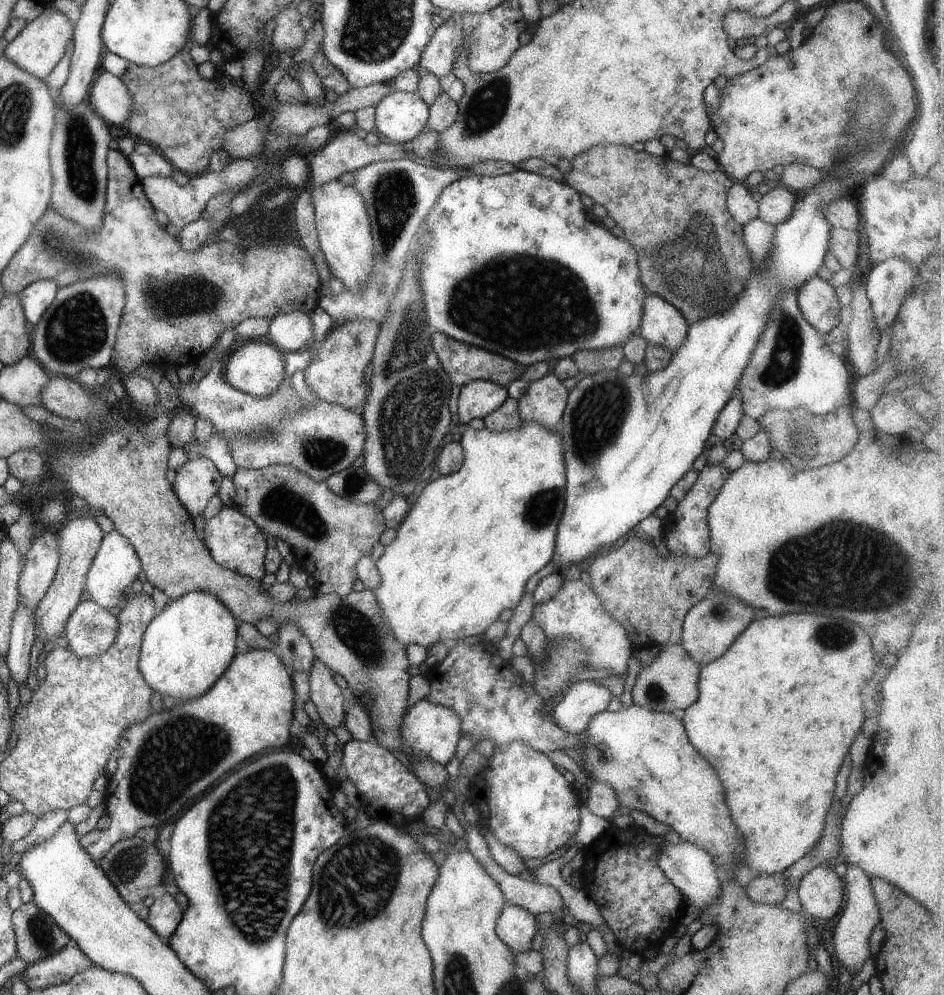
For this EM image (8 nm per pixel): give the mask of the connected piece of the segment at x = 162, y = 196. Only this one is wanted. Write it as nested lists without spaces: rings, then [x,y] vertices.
[[[233,159],[220,173],[205,171],[203,174],[190,175],[184,185],[178,184],[170,176],[152,176],[141,181],[142,189],[152,207],[162,210],[179,229],[203,217],[207,202],[218,192],[240,193],[242,186],[260,174],[260,160]]]

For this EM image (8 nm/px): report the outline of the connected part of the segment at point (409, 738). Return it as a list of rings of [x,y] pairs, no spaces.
[[[420,700],[408,709],[402,726],[399,728],[400,738],[404,740],[402,751],[411,759],[428,758],[442,766],[446,766],[455,756],[457,745],[461,739],[461,721],[454,710],[446,706],[432,704],[428,700]]]

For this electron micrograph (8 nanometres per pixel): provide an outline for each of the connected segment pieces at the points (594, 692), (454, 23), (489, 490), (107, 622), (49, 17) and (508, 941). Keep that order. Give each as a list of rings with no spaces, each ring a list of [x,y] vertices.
[[[590,680],[574,683],[553,708],[554,722],[572,736],[584,732],[594,714],[607,710],[613,695],[606,686]]]
[[[453,13],[442,26],[435,29],[430,43],[422,52],[416,67],[423,72],[434,74],[444,91],[458,103],[464,93],[465,84],[453,74],[454,53],[452,42],[460,42],[464,36],[464,24],[469,21],[470,14]]]
[[[524,421],[518,430],[504,430],[498,433],[486,428],[476,430],[464,426],[461,435],[465,458],[460,470],[450,475],[430,474],[426,482],[428,486],[422,484],[420,492],[416,492],[416,500],[411,500],[408,514],[396,529],[394,541],[384,548],[384,553],[376,561],[380,584],[378,588],[372,590],[374,600],[380,606],[380,616],[386,622],[386,626],[392,630],[392,636],[405,647],[418,644],[428,651],[428,648],[437,642],[451,645],[469,636],[483,635],[494,622],[499,620],[504,610],[517,607],[524,596],[529,579],[552,560],[556,550],[556,534],[564,516],[566,502],[566,462],[560,431],[550,432],[536,422]]]
[[[80,602],[67,621],[61,642],[78,658],[98,658],[116,639],[118,620],[96,602]]]
[[[47,7],[36,20],[29,22],[22,32],[10,42],[5,51],[6,58],[10,58],[29,74],[45,80],[60,62],[60,58],[64,56],[68,42],[73,40],[74,32],[75,26],[65,14],[52,7]]]
[[[506,900],[498,921],[496,934],[514,954],[531,950],[531,942],[537,933],[537,917],[522,906],[514,906]]]

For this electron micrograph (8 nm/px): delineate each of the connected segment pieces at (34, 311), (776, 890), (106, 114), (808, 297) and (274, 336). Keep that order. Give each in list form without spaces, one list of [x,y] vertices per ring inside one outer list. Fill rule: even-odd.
[[[40,279],[18,294],[28,323],[36,325],[40,322],[44,312],[56,298],[58,289],[58,284],[51,279]]]
[[[784,873],[762,874],[750,878],[745,881],[744,888],[748,897],[762,904],[778,905],[787,898]]]
[[[101,72],[89,92],[90,103],[110,126],[119,128],[132,112],[132,100],[126,84],[114,74]]]
[[[814,276],[797,292],[797,302],[805,320],[820,333],[831,332],[840,321],[841,303],[829,282]]]
[[[306,313],[280,314],[272,319],[266,338],[284,354],[300,351],[313,342],[313,325]]]

